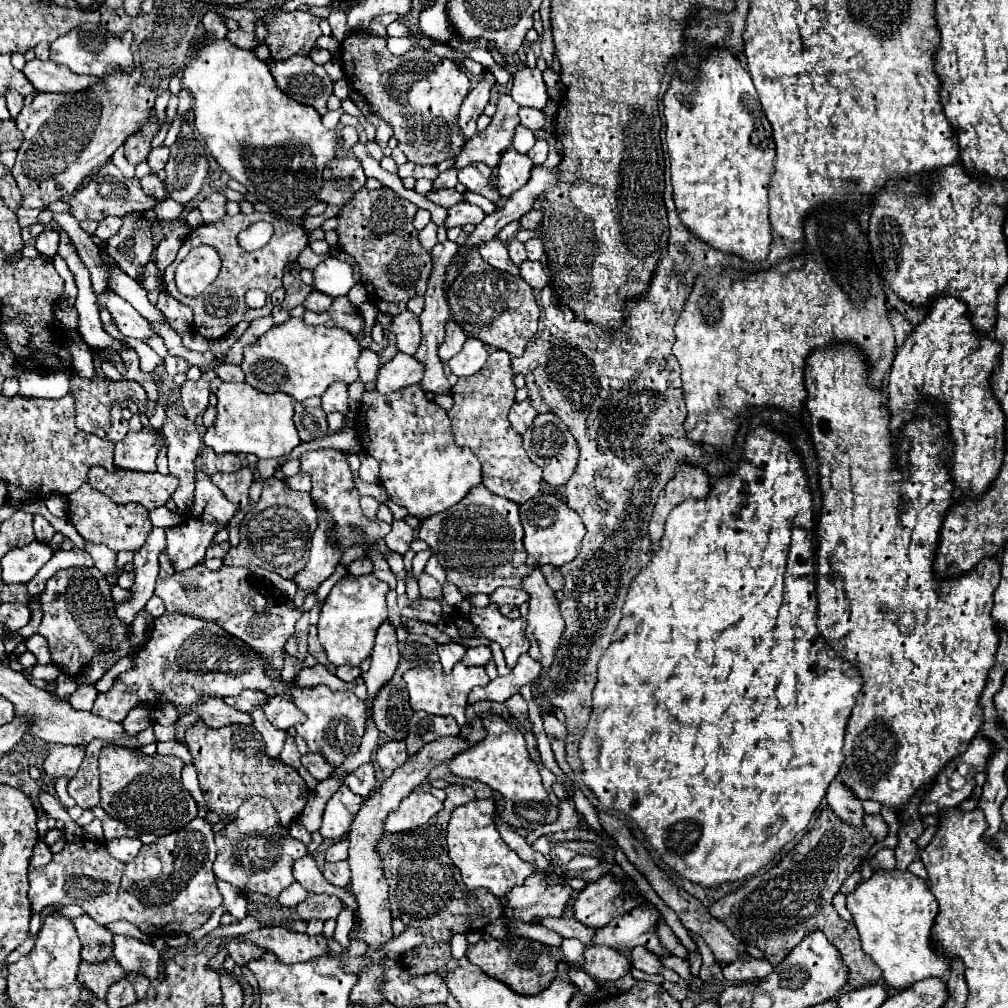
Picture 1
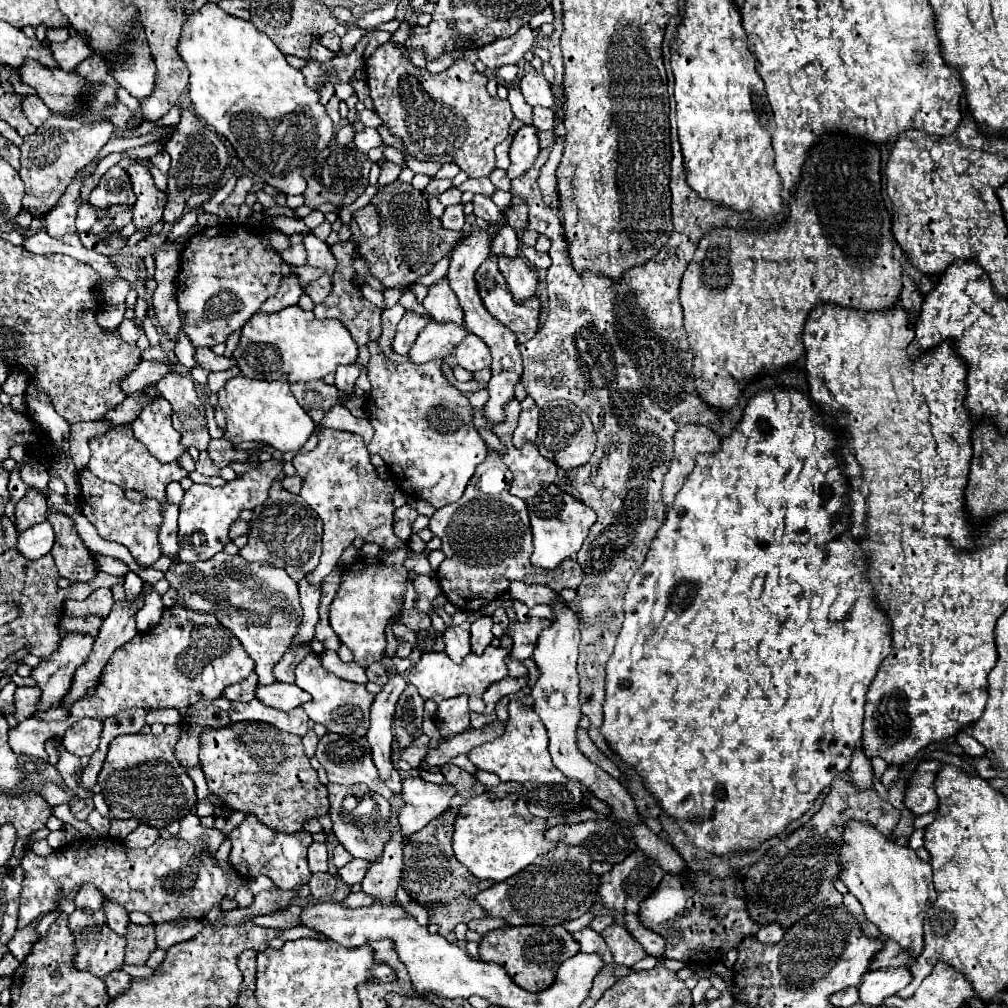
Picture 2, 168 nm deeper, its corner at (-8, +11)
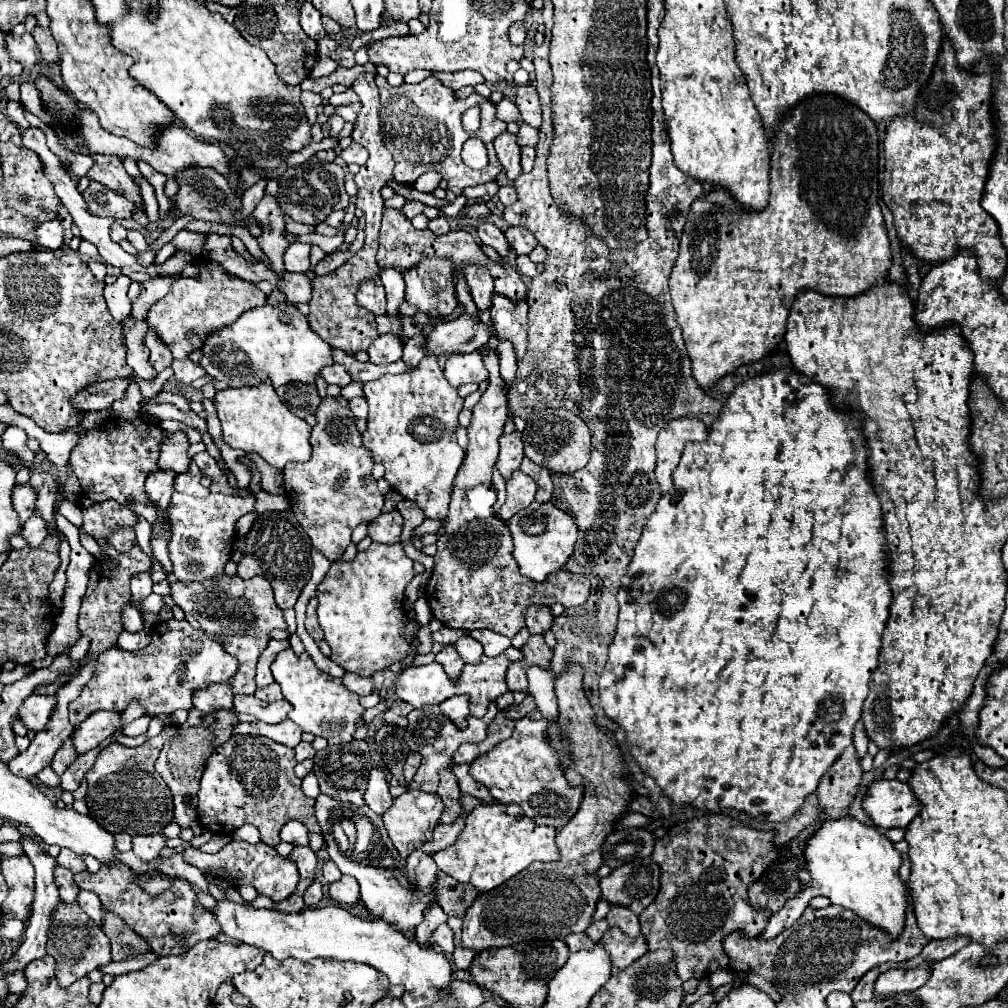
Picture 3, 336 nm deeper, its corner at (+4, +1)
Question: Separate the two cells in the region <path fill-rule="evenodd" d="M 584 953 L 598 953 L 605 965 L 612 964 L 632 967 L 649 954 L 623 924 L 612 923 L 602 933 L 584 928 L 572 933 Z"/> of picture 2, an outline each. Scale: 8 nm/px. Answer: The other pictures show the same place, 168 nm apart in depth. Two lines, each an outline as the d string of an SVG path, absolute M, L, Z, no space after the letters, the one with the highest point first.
M612 923L601 935L616 965L632 967L649 955L623 924Z
M587 927L583 930L573 932L572 937L578 941L582 952L602 955L605 965L611 965L614 962L611 951L609 951L608 945L606 945L601 933Z

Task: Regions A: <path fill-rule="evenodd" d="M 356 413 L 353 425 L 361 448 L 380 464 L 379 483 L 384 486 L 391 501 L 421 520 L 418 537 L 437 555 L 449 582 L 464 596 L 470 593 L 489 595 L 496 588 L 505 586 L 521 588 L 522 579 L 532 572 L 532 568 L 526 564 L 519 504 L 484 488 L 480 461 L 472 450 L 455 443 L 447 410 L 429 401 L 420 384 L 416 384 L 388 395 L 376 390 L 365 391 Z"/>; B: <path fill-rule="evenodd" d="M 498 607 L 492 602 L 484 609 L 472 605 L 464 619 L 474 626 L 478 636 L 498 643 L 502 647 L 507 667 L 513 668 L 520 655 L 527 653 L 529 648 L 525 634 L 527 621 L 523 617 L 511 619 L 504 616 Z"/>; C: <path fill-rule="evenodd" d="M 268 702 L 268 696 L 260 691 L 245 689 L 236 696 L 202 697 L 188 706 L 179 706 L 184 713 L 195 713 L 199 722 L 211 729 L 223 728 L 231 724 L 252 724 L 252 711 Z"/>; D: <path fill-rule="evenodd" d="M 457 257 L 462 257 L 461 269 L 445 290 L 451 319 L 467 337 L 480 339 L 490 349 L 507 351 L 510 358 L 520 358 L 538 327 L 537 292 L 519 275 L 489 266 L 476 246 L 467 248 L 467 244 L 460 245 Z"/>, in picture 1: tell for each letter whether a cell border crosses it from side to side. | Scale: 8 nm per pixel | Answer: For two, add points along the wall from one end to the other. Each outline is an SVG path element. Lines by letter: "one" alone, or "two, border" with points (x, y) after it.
A: two, border (482, 484), (476, 486), (449, 509), (432, 514), (421, 520)
B: one
C: two, border (223, 698), (232, 707), (250, 714)
D: one

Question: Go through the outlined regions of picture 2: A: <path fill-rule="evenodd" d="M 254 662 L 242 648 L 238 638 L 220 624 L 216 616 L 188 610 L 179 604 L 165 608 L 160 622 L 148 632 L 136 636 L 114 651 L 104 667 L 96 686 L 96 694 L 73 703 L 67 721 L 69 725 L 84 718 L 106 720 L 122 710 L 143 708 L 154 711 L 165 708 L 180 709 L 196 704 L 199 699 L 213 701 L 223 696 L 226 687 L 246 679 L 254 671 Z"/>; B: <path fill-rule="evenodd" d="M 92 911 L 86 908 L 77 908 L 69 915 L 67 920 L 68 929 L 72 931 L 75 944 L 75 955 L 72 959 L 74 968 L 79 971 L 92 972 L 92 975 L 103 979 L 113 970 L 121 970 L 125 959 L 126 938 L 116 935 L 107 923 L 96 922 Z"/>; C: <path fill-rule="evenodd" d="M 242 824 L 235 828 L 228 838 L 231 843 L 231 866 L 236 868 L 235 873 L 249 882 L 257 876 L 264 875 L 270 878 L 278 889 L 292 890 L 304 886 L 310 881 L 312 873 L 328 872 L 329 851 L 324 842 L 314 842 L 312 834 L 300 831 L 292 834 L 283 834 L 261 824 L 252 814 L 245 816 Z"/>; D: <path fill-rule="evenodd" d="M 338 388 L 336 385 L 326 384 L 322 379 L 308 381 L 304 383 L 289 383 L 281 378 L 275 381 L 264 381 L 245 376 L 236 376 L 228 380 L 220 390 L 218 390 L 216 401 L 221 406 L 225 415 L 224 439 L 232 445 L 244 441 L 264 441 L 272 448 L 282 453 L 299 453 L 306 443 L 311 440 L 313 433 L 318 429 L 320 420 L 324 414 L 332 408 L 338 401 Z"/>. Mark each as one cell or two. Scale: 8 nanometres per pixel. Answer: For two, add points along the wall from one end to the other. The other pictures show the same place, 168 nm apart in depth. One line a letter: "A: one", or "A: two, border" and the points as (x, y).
A: one
B: one
C: two, border (313, 841), (306, 851), (306, 861), (312, 872)
D: two, border (289, 383), (289, 390), (297, 403), (317, 424)

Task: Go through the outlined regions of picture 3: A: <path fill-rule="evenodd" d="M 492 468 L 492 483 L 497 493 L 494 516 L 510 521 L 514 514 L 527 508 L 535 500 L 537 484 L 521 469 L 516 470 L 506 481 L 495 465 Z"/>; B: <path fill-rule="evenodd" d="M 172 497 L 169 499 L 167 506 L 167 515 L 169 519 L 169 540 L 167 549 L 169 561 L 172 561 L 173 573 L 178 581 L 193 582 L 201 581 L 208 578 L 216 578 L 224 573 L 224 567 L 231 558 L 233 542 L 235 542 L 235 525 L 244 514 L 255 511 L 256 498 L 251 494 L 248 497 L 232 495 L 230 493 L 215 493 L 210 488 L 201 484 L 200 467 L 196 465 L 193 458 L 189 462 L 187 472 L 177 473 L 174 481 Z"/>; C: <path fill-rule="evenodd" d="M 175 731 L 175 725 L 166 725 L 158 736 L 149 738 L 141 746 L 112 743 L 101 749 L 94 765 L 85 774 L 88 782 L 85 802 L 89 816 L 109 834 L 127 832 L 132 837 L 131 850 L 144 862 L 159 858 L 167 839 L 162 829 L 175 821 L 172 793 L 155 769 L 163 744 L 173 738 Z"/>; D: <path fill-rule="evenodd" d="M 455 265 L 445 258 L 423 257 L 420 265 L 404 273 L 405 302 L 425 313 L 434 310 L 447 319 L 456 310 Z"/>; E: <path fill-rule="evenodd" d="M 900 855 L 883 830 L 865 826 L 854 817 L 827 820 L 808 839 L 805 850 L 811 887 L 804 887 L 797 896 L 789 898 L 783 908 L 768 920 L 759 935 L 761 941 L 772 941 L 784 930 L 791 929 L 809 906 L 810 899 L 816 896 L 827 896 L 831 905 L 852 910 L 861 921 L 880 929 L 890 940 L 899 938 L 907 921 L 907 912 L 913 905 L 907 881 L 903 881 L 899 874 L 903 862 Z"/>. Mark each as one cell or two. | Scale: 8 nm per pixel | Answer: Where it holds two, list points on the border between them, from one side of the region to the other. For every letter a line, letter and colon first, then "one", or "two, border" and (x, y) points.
A: two, border (506, 481), (505, 487), (507, 492), (498, 510), (499, 516)
B: two, border (210, 490), (200, 497), (175, 491)
C: two, border (161, 833), (135, 834), (132, 837)
D: one
E: one

